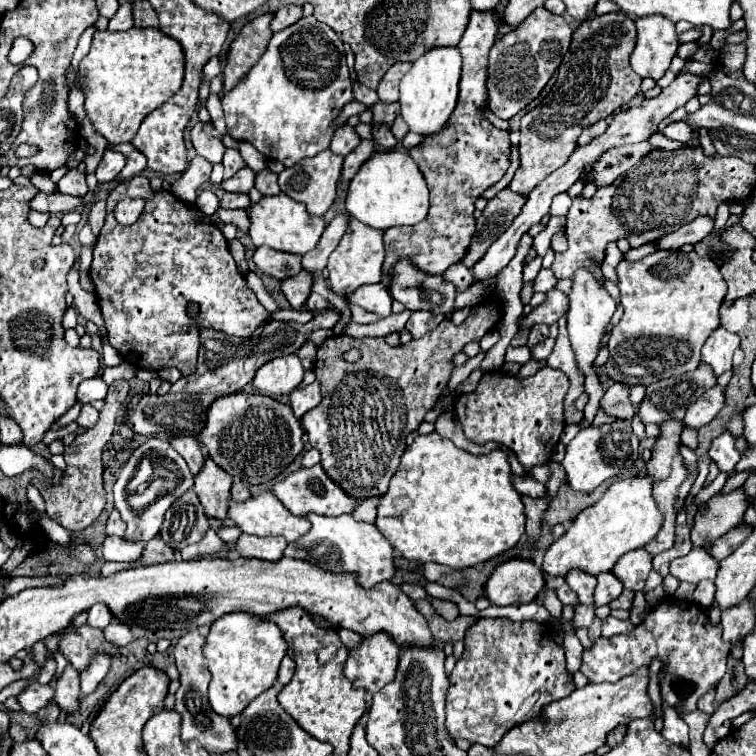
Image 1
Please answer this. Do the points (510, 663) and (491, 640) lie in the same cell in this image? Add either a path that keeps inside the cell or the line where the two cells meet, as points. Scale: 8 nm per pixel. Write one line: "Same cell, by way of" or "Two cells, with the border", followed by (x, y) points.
Same cell, by way of (492, 648)

